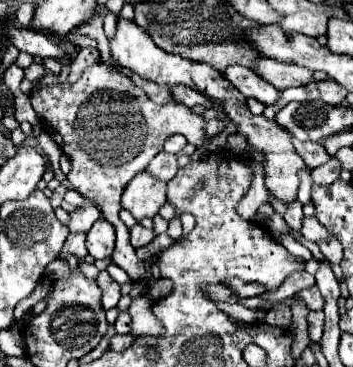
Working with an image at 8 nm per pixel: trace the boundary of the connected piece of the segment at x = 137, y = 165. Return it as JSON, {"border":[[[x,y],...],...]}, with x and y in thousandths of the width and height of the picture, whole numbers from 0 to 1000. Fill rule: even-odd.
{"border":[[[269,172],[258,183],[246,183],[229,204],[229,215],[207,232],[195,226],[161,226],[161,232],[116,232],[105,226],[88,243],[88,286],[122,341],[122,357],[139,362],[139,373],[173,401],[173,411],[201,433],[201,466],[190,477],[201,510],[212,520],[224,520],[235,537],[246,537],[252,548],[263,548],[280,569],[286,586],[326,619],[331,629],[331,668],[320,684],[320,717],[331,717],[348,738],[360,738],[365,760],[377,771],[405,771],[411,766],[411,722],[399,722],[394,700],[382,695],[377,668],[365,662],[365,624],[354,619],[354,608],[337,597],[337,575],[343,575],[343,526],[360,510],[360,499],[399,466],[416,460],[422,439],[462,411],[462,390],[479,368],[490,362],[513,362],[530,373],[535,390],[547,390],[552,401],[592,401],[592,373],[581,373],[575,346],[581,346],[581,324],[558,308],[547,308],[535,292],[524,286],[501,286],[501,281],[473,281],[473,286],[439,286],[411,253],[405,243],[382,237],[371,226],[371,215],[314,183],[303,183],[297,172]]]}

